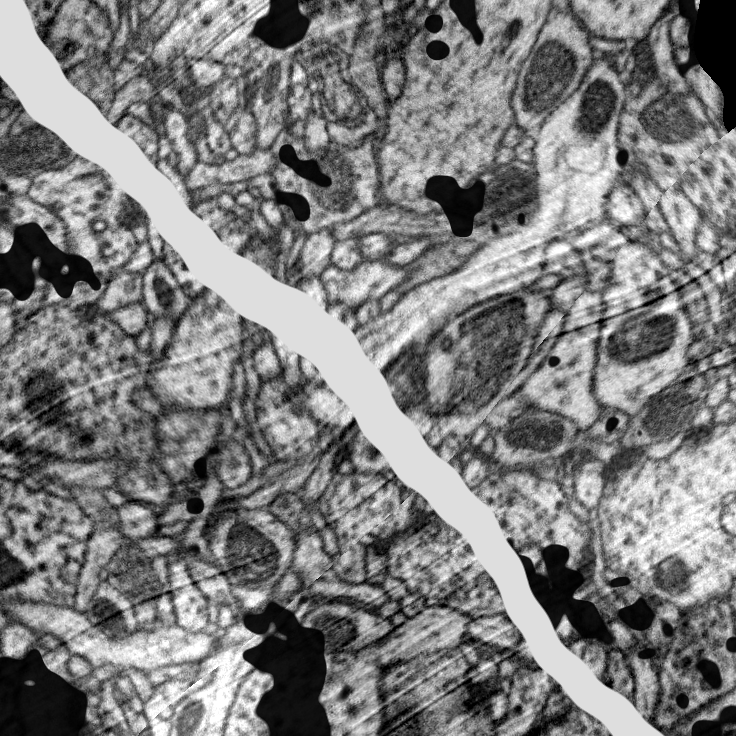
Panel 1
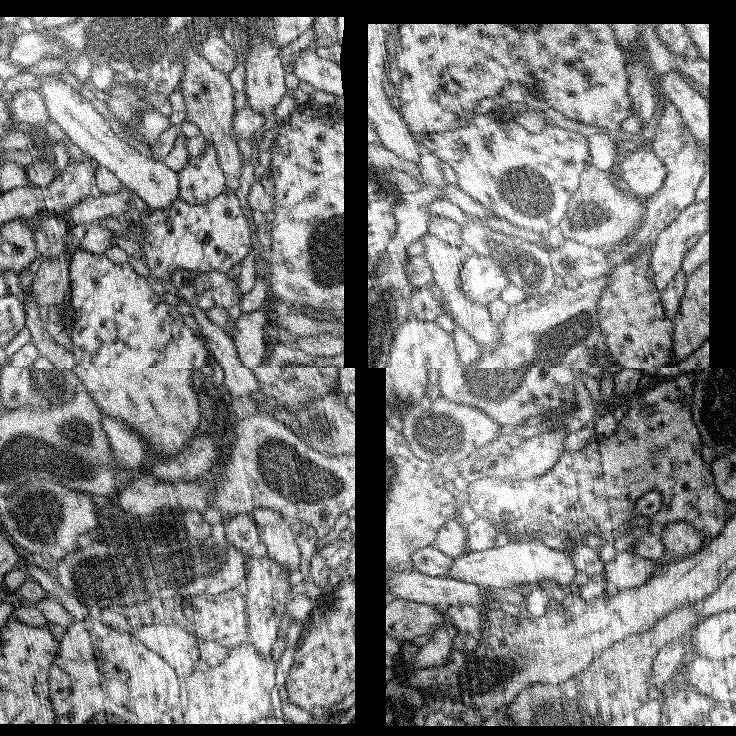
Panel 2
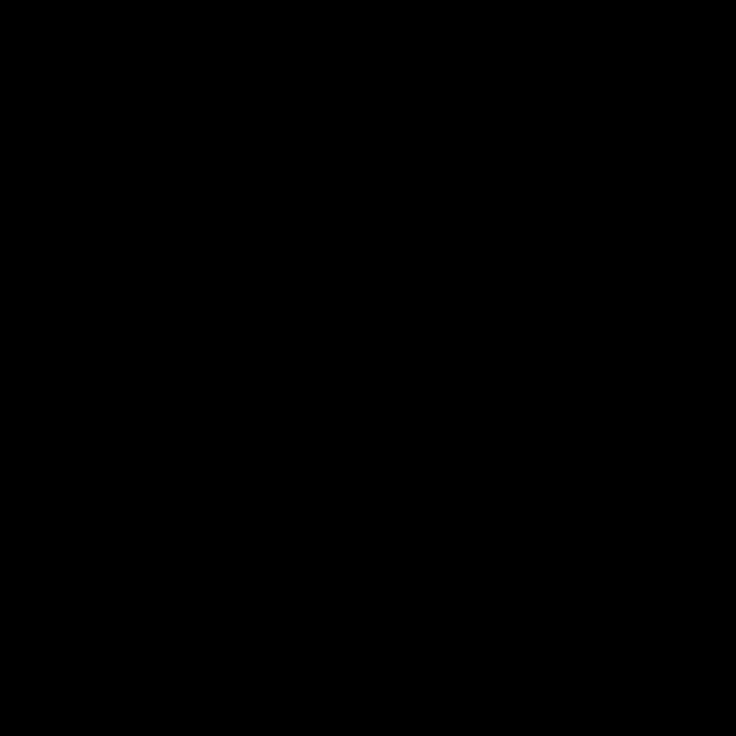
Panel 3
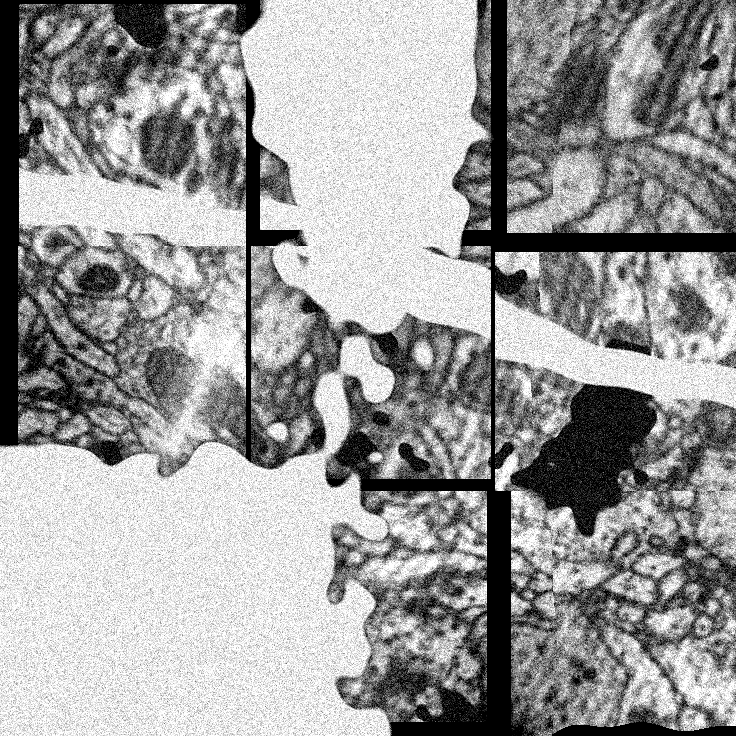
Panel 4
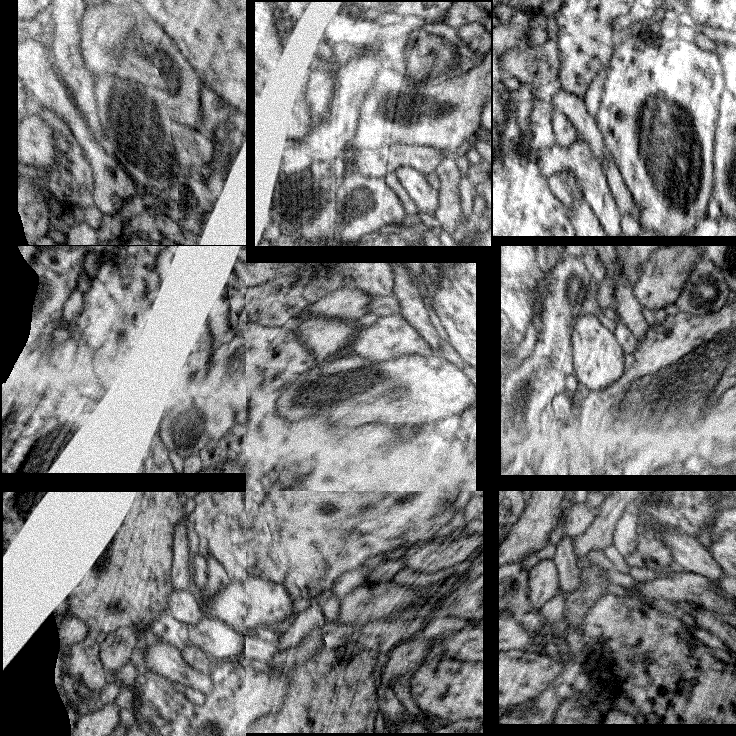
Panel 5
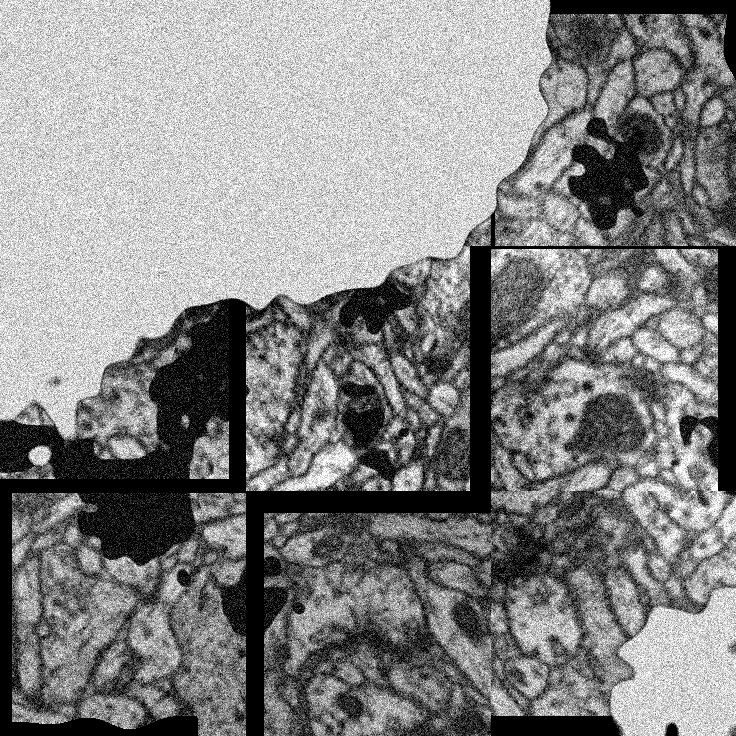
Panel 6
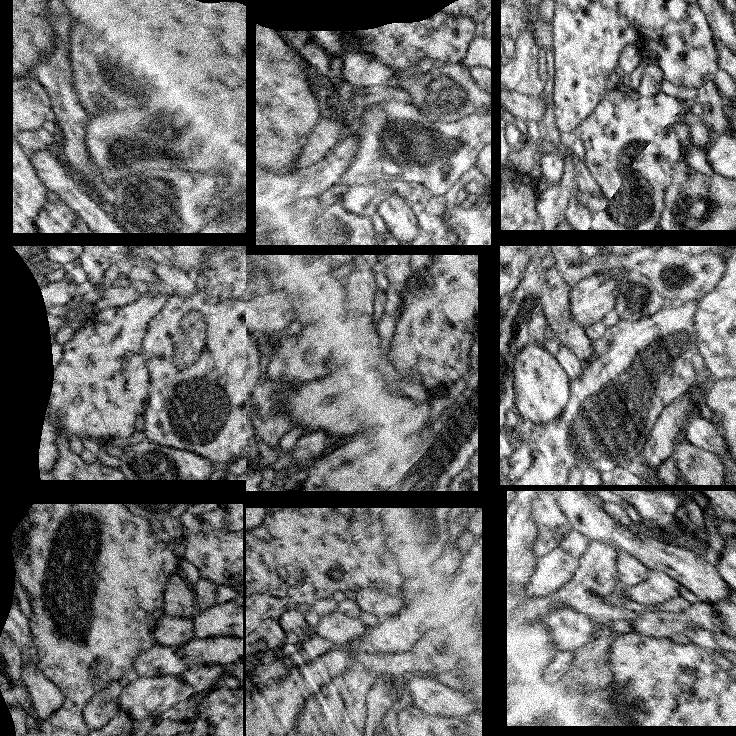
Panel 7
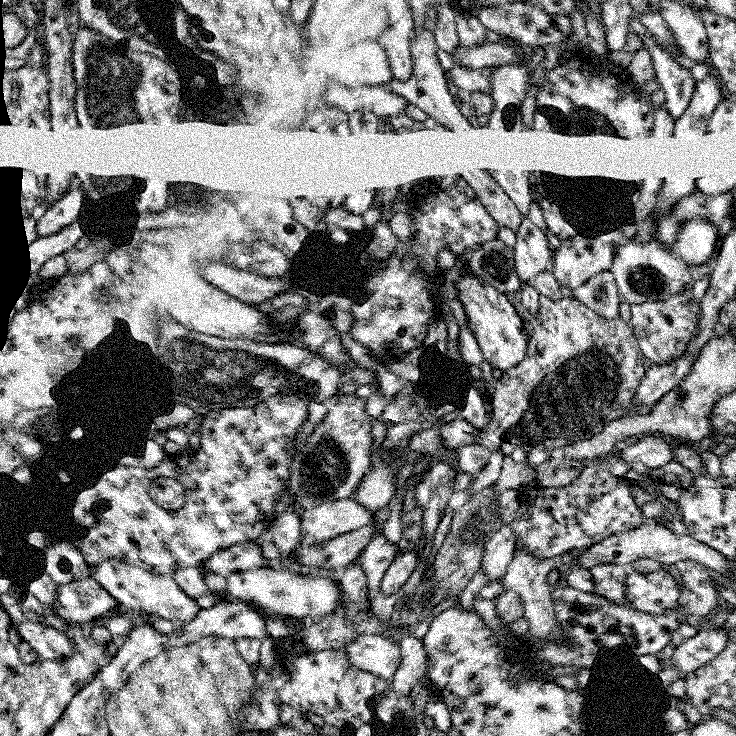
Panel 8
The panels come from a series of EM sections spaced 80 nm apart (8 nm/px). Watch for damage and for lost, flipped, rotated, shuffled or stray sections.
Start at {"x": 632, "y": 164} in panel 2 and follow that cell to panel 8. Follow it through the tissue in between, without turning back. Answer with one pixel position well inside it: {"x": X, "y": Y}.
{"x": 726, "y": 128}

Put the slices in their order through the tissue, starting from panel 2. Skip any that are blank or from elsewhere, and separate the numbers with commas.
2, 7, 5, 8, 4, 6, 1

